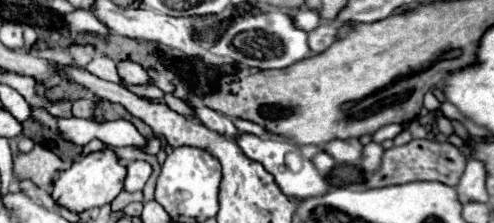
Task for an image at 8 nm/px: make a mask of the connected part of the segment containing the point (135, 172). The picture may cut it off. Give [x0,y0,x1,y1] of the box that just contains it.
[124,161,152,191]

